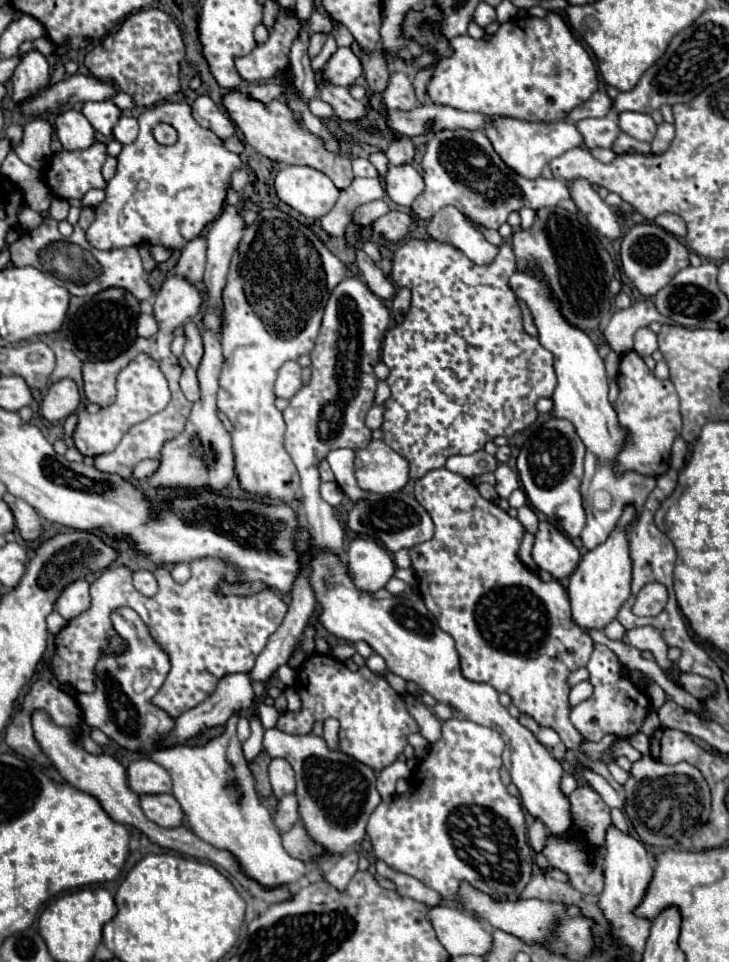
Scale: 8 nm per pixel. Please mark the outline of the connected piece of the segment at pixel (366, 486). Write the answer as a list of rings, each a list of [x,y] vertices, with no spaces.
[[[372,441],[366,449],[358,449],[356,451],[356,479],[358,479],[358,485],[364,489],[364,491],[370,491],[370,493],[394,493],[394,491],[400,491],[406,483],[408,483],[408,461],[402,459],[396,451],[392,451],[384,441]]]

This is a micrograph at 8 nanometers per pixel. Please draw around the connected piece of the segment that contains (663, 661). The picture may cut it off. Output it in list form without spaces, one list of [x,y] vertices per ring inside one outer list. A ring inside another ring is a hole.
[[[656,627],[630,629],[630,631],[626,631],[624,641],[640,651],[650,651],[670,681],[676,681],[680,677],[680,669],[674,661],[668,659],[668,645],[664,643],[664,639]],[[668,669],[670,669],[670,673],[668,673]]]

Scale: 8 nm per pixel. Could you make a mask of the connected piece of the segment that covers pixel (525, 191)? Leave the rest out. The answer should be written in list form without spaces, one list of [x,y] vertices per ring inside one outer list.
[[[456,129],[428,135],[422,169],[426,189],[412,203],[412,215],[422,221],[432,219],[434,213],[438,213],[446,205],[458,207],[458,211],[468,215],[472,221],[490,229],[498,229],[502,223],[506,223],[506,217],[512,211],[520,211],[522,207],[538,211],[540,207],[558,205],[572,215],[578,213],[562,179],[538,177],[530,181],[520,177],[504,165],[504,161],[496,155],[488,137],[482,131]]]

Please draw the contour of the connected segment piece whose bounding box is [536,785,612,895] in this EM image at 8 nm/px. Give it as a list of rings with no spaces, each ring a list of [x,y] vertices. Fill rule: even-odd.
[[[580,785],[576,791],[568,795],[568,801],[570,801],[570,815],[572,815],[570,833],[564,837],[548,835],[544,849],[536,853],[536,863],[542,871],[548,871],[548,869],[564,871],[570,879],[570,885],[576,887],[580,893],[600,895],[604,887],[604,875],[602,875],[604,837],[608,827],[612,825],[610,807],[602,801],[602,797],[590,785]]]

